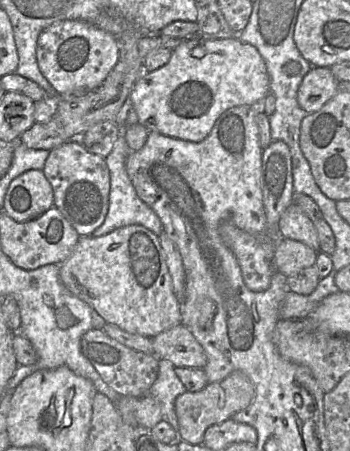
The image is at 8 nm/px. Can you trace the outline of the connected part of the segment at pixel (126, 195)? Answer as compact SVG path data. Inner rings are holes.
M129 97L124 102L114 122L118 127L118 139L115 142L111 153L105 157L110 173L109 209L103 224L97 228L90 236L100 237L112 232L117 228L128 225L141 225L159 236L163 232L163 226L159 217L146 203L144 203L138 197L126 171L127 157L130 152L133 151L130 151L126 143L125 133L129 126L138 123L138 116Z

